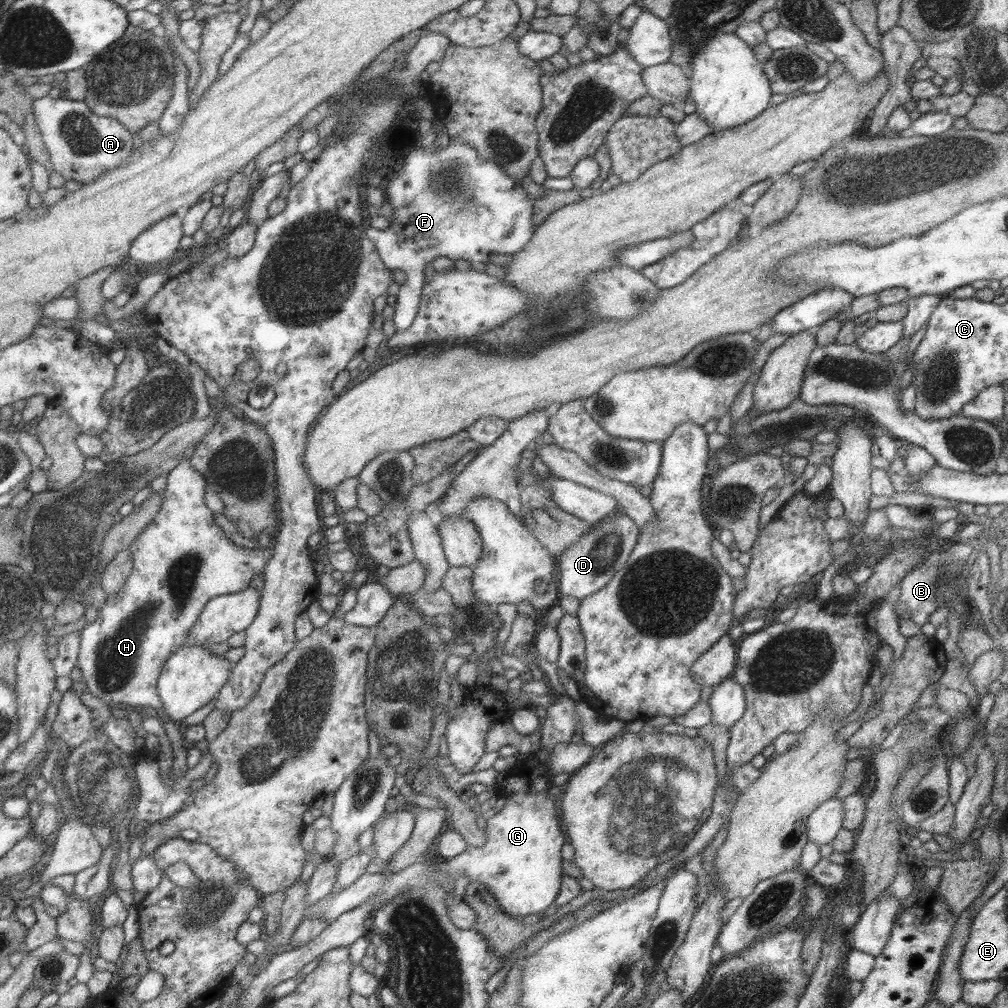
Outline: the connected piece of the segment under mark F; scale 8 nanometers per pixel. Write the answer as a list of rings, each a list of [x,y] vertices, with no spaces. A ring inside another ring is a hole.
[[[449,136],[449,143],[443,147],[419,147],[416,150],[410,151],[406,156],[399,159],[399,164],[394,166],[394,171],[389,173],[389,180],[387,180],[387,186],[384,190],[384,202],[387,202],[387,206],[393,211],[393,216],[388,219],[388,226],[384,230],[374,229],[373,227],[366,226],[365,233],[367,238],[371,239],[374,247],[376,248],[382,263],[388,269],[402,270],[405,274],[405,281],[403,282],[393,282],[391,283],[386,290],[386,294],[389,296],[395,296],[396,303],[394,305],[394,313],[392,316],[392,321],[395,327],[396,332],[401,332],[407,330],[411,326],[412,320],[415,318],[419,303],[420,303],[420,292],[424,287],[423,283],[423,272],[425,272],[425,266],[429,262],[433,262],[438,256],[444,256],[449,258],[449,260],[465,260],[469,262],[470,269],[476,270],[477,272],[485,273],[485,266],[489,264],[489,254],[515,254],[518,253],[526,244],[527,241],[531,238],[531,235],[534,231],[534,224],[532,221],[532,201],[527,197],[525,191],[517,184],[513,178],[507,176],[506,170],[498,162],[495,162],[491,159],[484,159],[479,156],[479,153],[473,148],[470,144],[466,142],[459,142],[453,137]]]

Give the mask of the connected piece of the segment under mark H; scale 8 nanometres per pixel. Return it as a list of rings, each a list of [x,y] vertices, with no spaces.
[[[182,459],[167,473],[164,497],[155,517],[128,546],[133,559],[132,569],[123,586],[106,595],[105,602],[96,610],[95,620],[80,630],[76,666],[82,674],[86,690],[107,706],[151,708],[160,712],[156,682],[163,664],[177,647],[185,644],[191,627],[201,614],[205,603],[215,596],[239,592],[249,586],[251,578],[263,570],[272,553],[271,545],[248,549],[227,539],[213,520],[213,513],[205,506],[203,495],[206,482]]]

